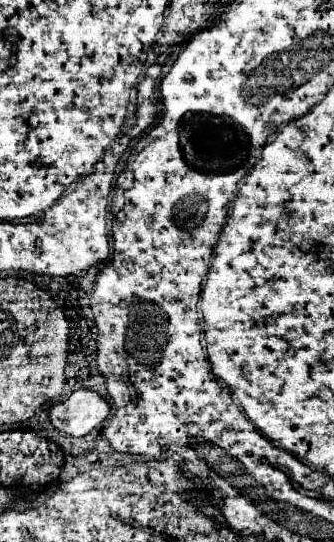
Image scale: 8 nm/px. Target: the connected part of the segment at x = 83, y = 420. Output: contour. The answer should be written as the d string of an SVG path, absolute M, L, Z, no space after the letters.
M74 391L66 401L52 405L50 421L54 429L70 437L84 437L110 413L110 405L94 391Z

